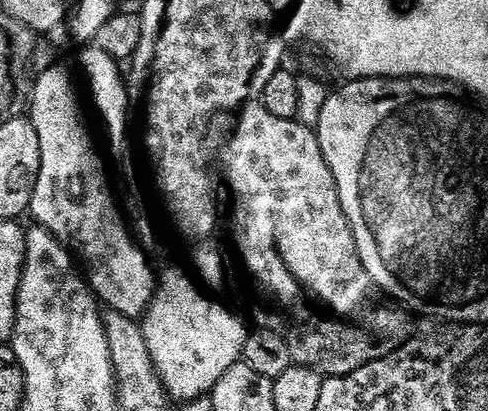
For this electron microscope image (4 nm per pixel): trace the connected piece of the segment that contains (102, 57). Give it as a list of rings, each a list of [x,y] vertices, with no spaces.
[[[82,47],[77,52],[78,58],[71,65],[54,63],[43,68],[46,70],[35,79],[34,90],[30,93],[28,129],[33,144],[34,141],[38,144],[38,166],[35,169],[33,166],[32,180],[29,182],[28,213],[34,216],[33,224],[37,228],[45,230],[73,254],[90,292],[107,310],[115,309],[120,311],[120,315],[138,319],[150,305],[156,273],[150,270],[146,253],[141,249],[143,246],[136,240],[131,226],[130,229],[126,226],[114,202],[110,181],[106,178],[106,145],[120,144],[122,132],[128,129],[128,98],[124,77],[118,74],[119,62],[109,57],[104,50]]]

